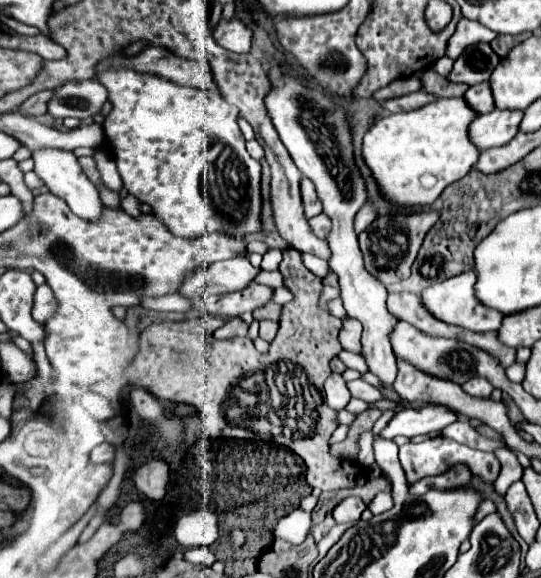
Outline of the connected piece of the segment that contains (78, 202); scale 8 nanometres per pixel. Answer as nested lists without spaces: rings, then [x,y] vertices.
[[[34,150],[32,152],[32,160],[34,160],[34,172],[38,174],[38,178],[48,186],[48,190],[56,196],[60,196],[62,200],[66,200],[66,204],[70,206],[70,210],[84,218],[84,220],[98,220],[102,214],[102,202],[100,202],[100,194],[98,188],[88,180],[88,176],[82,172],[78,158],[68,152],[68,150]]]

